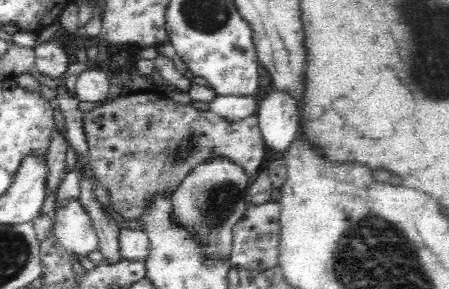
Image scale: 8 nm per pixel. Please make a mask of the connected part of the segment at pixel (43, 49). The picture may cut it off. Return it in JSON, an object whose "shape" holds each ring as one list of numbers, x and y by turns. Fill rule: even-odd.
{"shape":[[49,40,45,44,35,45,33,54,35,68,49,78,59,78,67,70,67,54,61,40]]}

